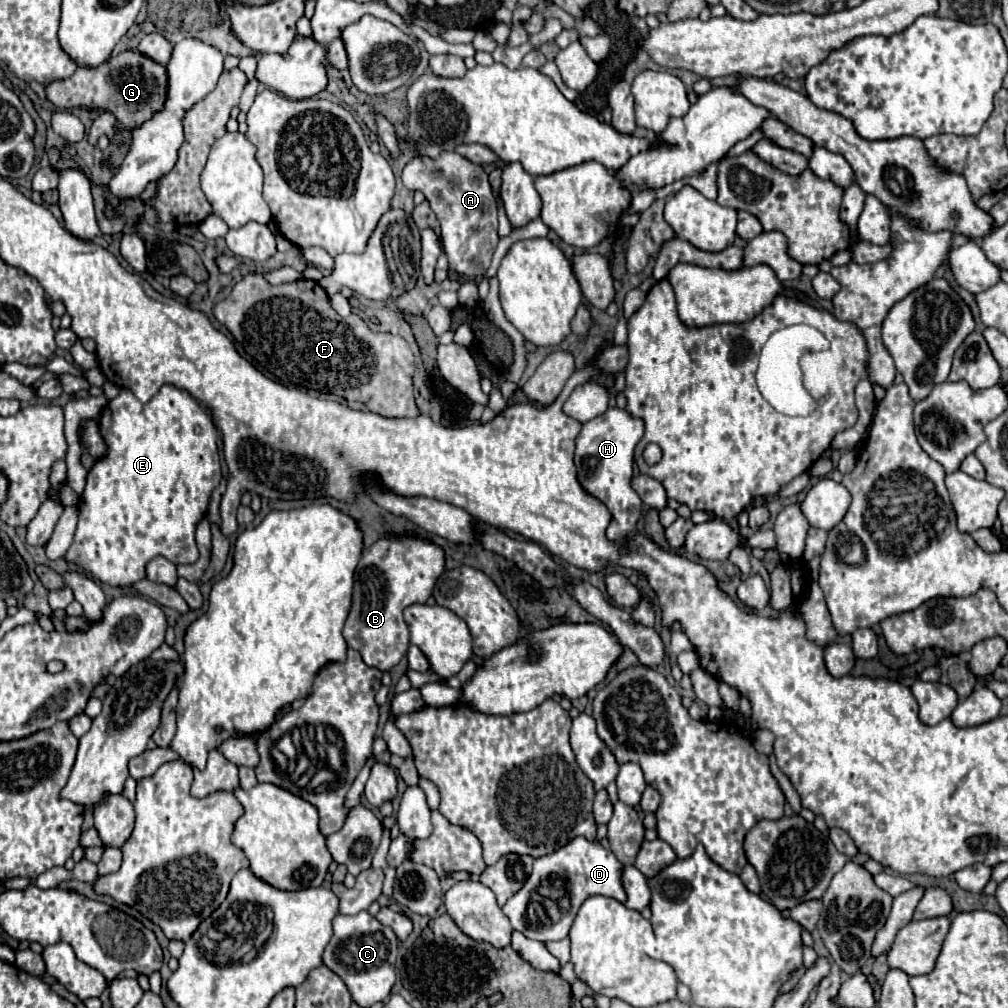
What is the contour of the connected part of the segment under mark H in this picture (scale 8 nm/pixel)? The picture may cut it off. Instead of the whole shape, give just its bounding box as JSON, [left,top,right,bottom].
[576,407,644,541]

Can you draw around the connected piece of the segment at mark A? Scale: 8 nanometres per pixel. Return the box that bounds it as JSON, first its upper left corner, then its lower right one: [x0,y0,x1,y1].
[402,151,498,281]

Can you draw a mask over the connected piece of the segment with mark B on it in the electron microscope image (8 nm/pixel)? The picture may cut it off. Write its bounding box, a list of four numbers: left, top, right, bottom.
[344,537,444,671]

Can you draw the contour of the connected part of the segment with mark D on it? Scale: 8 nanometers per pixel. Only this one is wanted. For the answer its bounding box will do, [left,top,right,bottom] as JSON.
[502,837,626,941]

